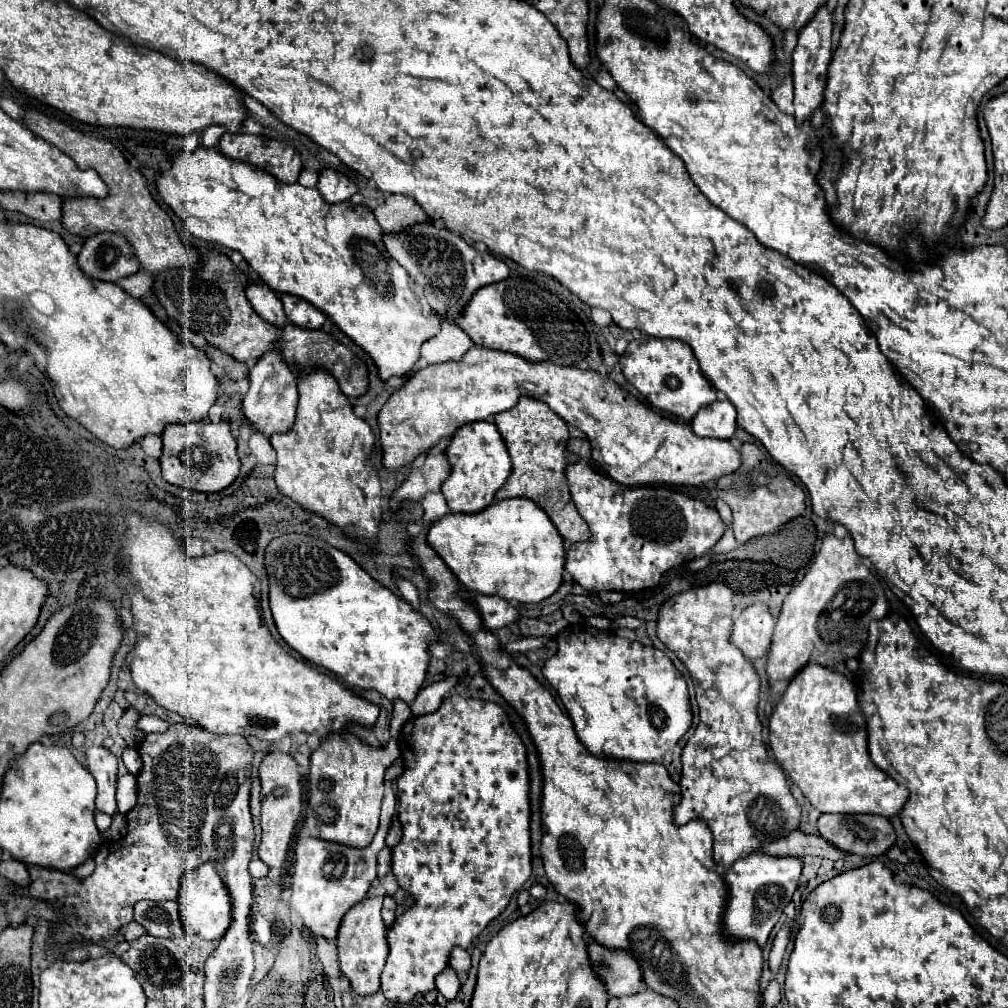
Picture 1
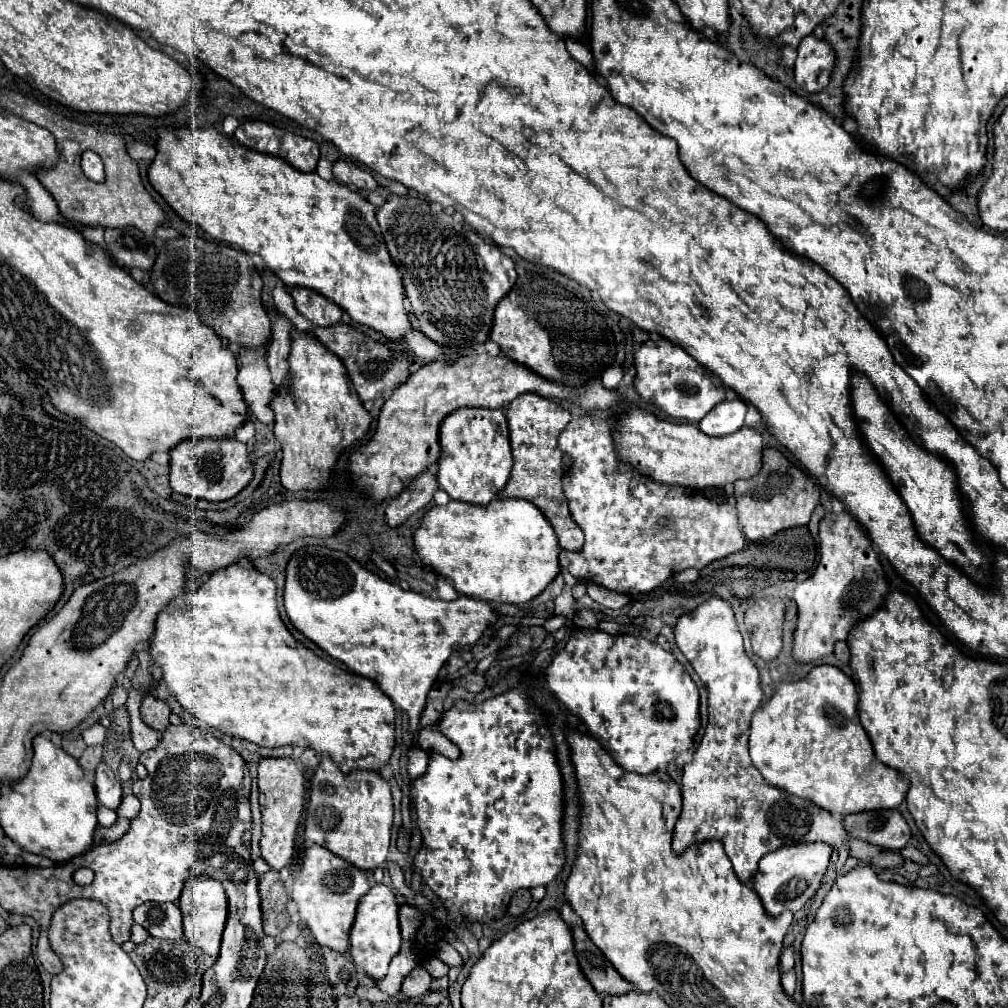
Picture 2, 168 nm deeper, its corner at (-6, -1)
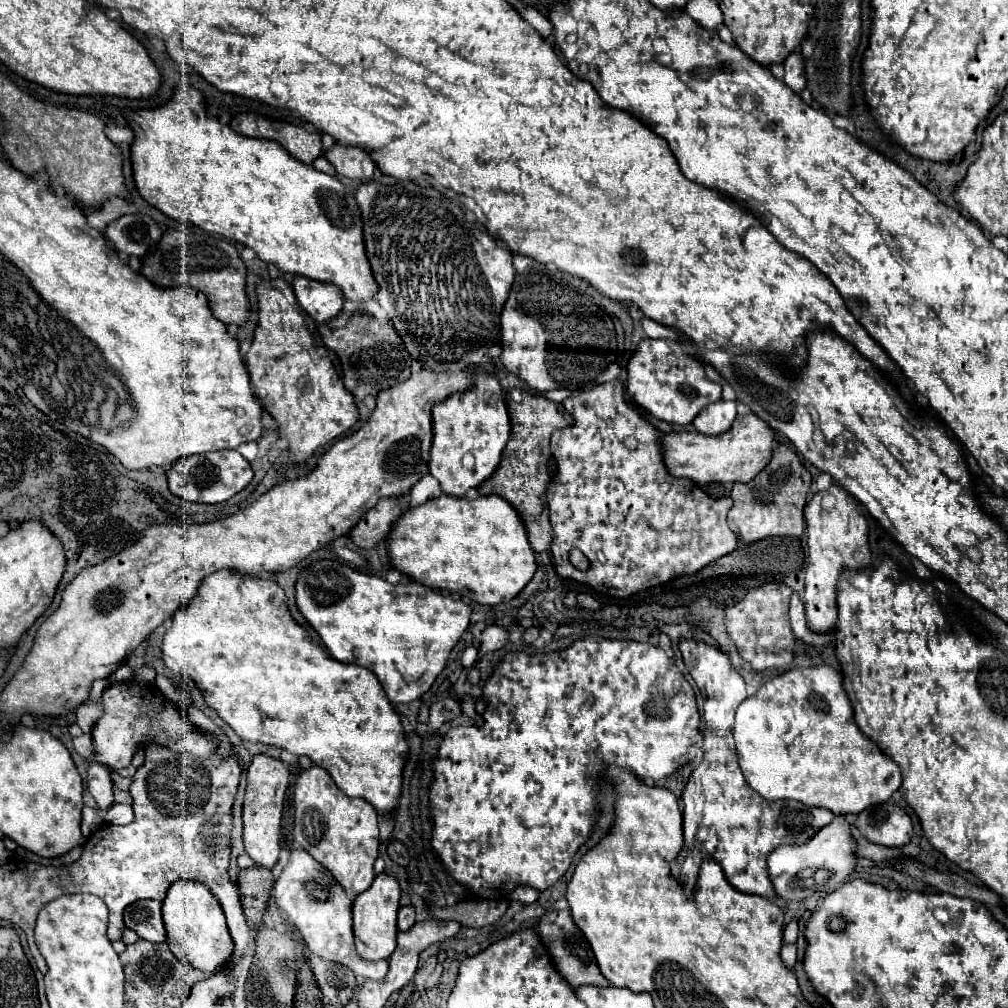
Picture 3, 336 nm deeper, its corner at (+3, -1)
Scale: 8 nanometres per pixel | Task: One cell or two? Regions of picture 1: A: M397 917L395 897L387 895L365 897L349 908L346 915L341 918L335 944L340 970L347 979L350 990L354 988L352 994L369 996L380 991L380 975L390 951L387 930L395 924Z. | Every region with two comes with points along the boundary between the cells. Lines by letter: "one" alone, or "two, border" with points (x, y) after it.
A: two, border (383, 897), (379, 914), (389, 926)

